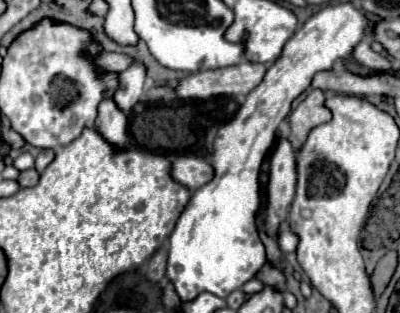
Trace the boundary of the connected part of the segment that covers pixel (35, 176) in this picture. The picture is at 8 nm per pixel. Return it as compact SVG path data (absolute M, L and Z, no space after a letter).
M27 169L27 171L21 171L19 175L19 185L21 187L33 187L37 181L39 181L39 173L35 169Z

